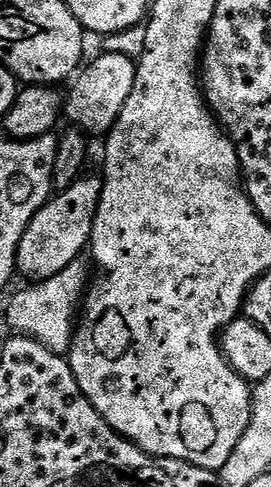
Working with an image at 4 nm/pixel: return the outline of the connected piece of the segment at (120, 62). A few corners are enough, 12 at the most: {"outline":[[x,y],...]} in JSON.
{"outline":[[101,51],[71,81],[69,125],[107,137],[134,91],[137,61]]}

